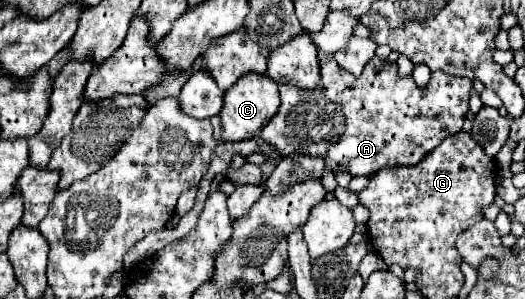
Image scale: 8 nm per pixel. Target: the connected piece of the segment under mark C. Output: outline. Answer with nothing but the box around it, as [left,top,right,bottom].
[221,72,279,142]

